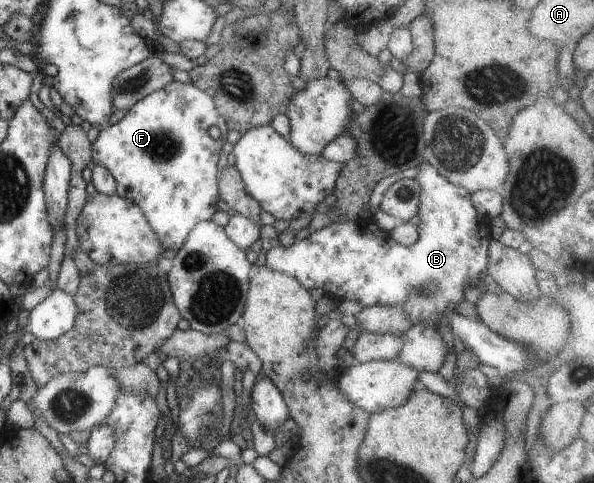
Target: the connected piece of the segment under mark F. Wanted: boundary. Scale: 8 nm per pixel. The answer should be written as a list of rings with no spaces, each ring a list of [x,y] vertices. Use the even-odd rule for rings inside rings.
[[[175,80],[167,82],[164,86],[161,86],[159,89],[153,90],[151,93],[148,93],[145,97],[136,101],[123,115],[123,117],[113,125],[109,125],[106,128],[103,128],[99,131],[98,136],[92,142],[92,161],[95,164],[101,164],[103,168],[111,174],[111,177],[115,180],[115,194],[119,197],[125,198],[127,201],[130,201],[132,204],[137,205],[139,209],[143,212],[145,219],[149,222],[151,229],[156,233],[157,239],[161,242],[161,245],[164,249],[176,249],[178,250],[189,231],[194,225],[197,225],[199,222],[204,222],[210,220],[212,215],[216,212],[217,201],[220,197],[218,196],[218,187],[217,187],[217,175],[218,175],[218,161],[219,161],[219,152],[222,148],[222,145],[226,141],[226,135],[228,132],[228,127],[226,126],[225,119],[221,117],[221,114],[217,111],[215,107],[213,98],[203,90],[197,89],[191,83],[181,83]],[[215,125],[220,129],[220,139],[212,139],[207,134],[207,129],[209,126]]]

